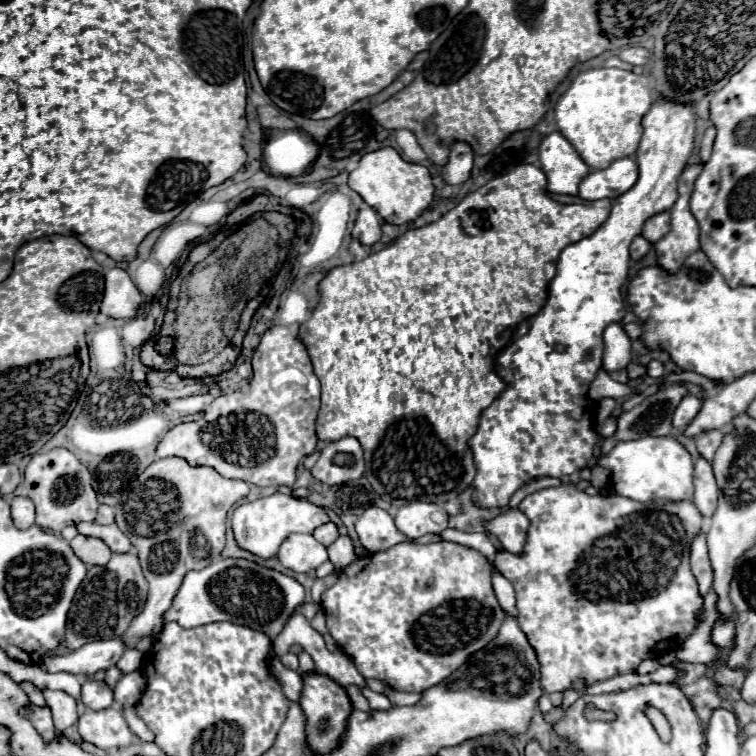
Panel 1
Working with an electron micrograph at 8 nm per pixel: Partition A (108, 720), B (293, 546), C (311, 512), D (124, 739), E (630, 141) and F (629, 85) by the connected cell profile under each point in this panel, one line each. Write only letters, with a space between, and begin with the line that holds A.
A D
B
C
E F

